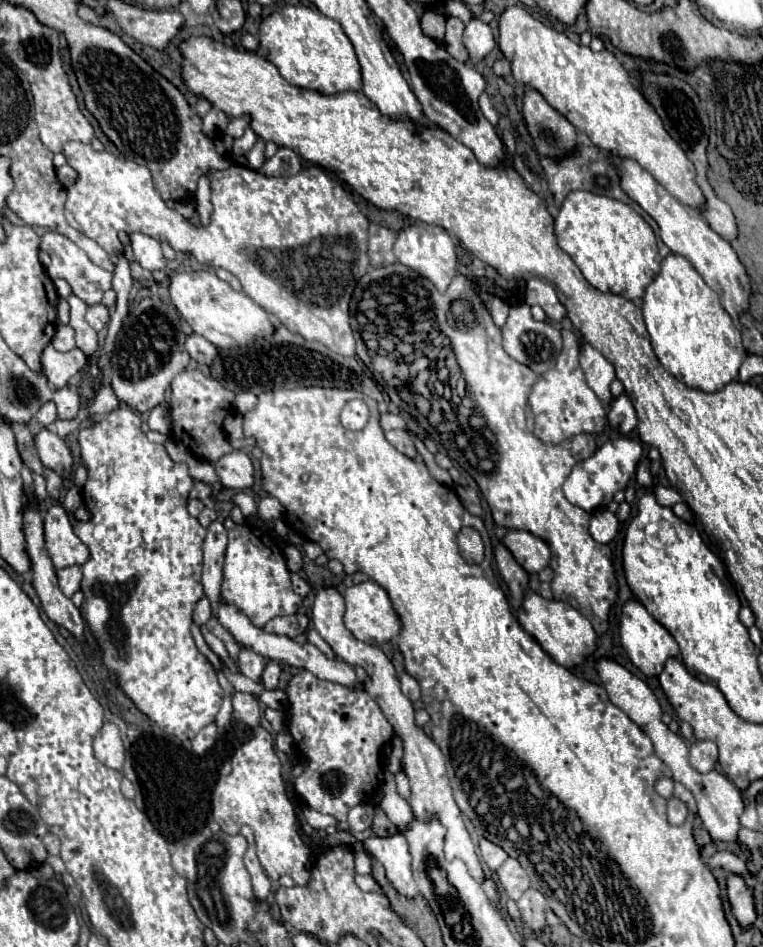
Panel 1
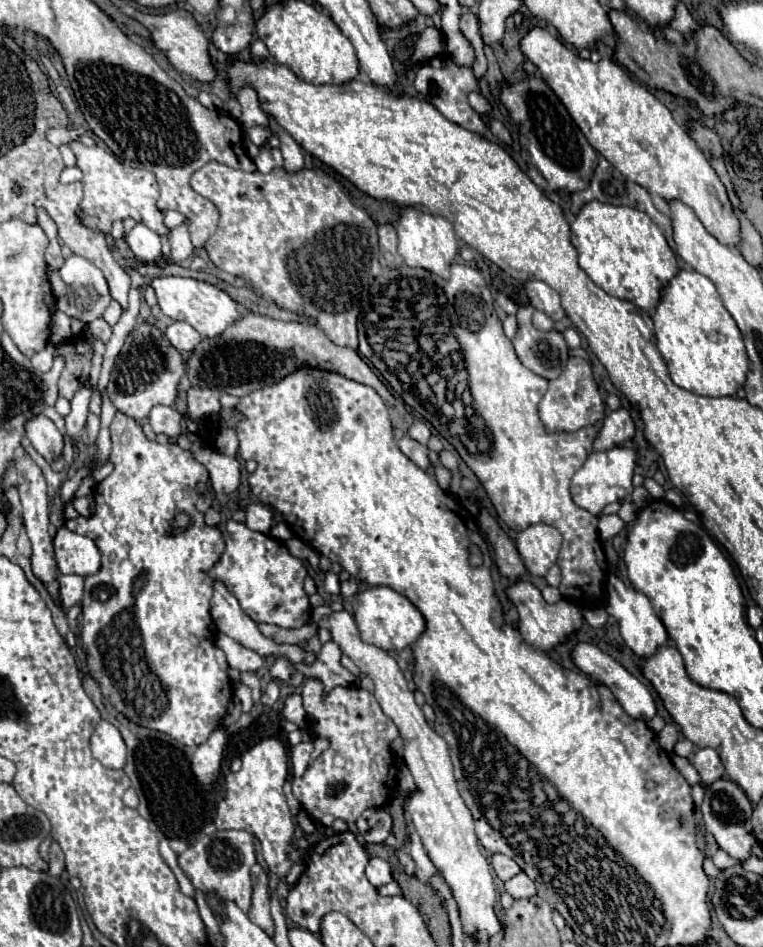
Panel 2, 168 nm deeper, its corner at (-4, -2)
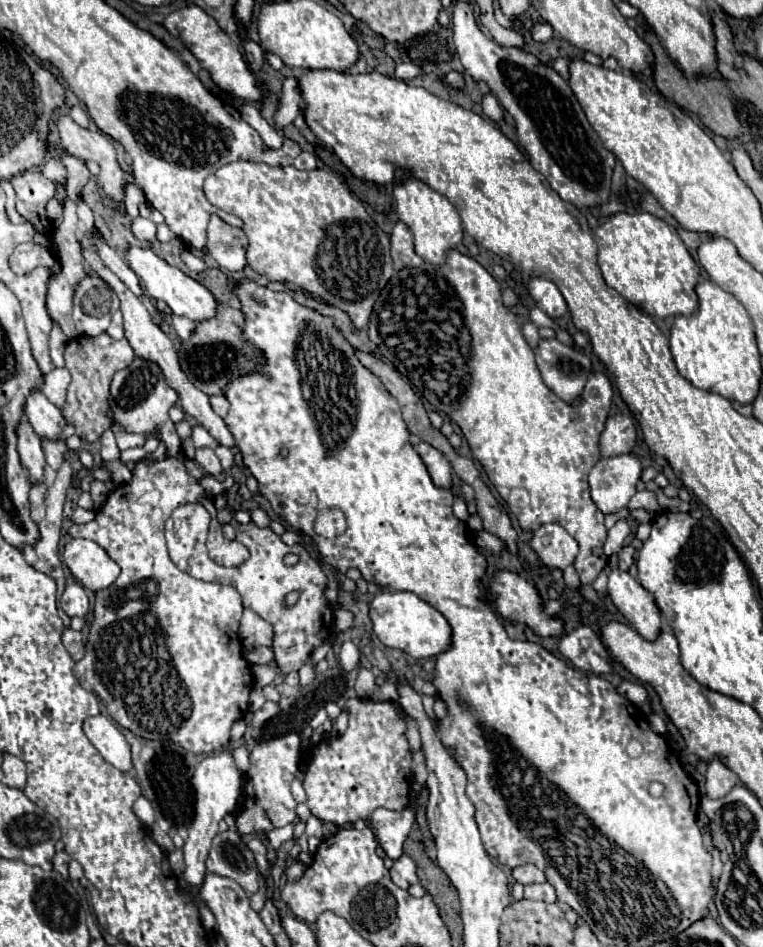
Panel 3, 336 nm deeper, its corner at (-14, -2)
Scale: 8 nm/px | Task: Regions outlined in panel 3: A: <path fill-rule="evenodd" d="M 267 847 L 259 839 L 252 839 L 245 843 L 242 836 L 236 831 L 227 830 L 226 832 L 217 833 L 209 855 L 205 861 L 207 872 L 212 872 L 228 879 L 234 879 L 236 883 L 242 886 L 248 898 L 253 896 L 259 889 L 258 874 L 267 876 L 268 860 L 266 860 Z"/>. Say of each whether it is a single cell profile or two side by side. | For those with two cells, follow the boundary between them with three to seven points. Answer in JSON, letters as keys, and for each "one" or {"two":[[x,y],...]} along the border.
{"A":{"two":[[246,843],[254,858],[259,872]]}}

